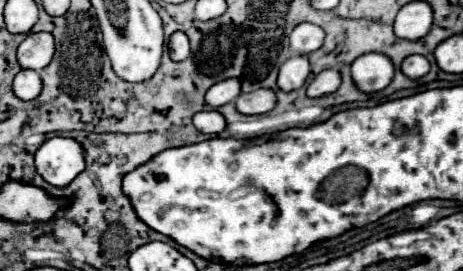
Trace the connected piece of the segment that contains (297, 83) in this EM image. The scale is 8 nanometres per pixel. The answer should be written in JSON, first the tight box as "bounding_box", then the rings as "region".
{"bounding_box":[278,56,310,92],"region":[[[294,56],[286,60],[278,72],[278,88],[284,92],[292,92],[304,86],[310,74],[310,62],[306,56]]]}

